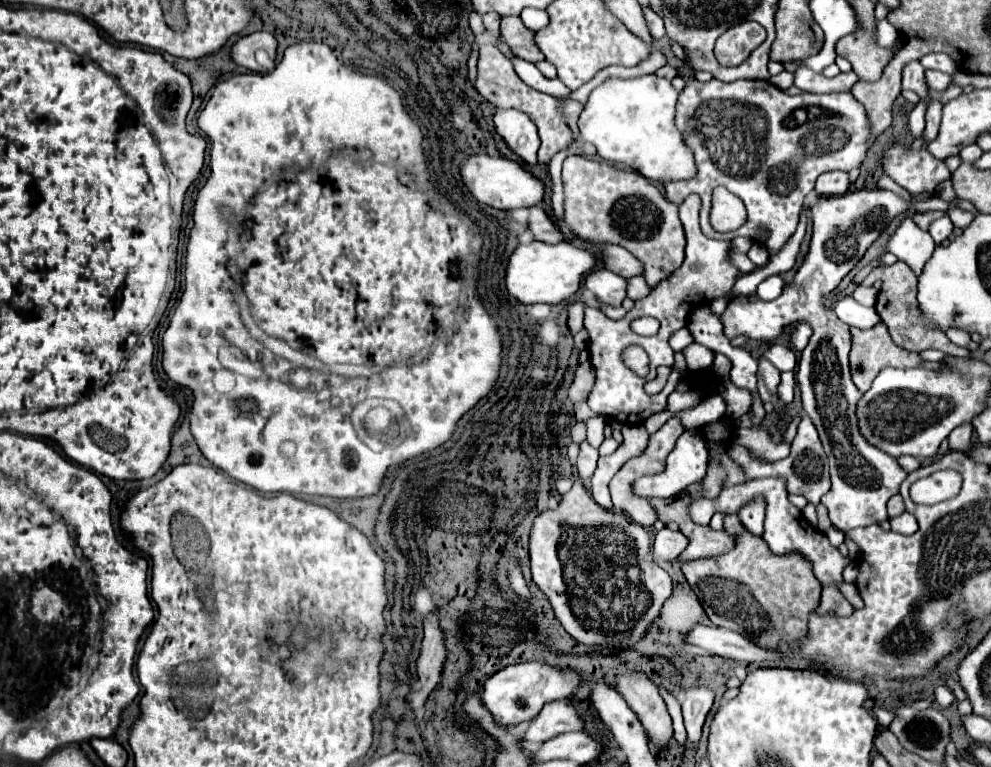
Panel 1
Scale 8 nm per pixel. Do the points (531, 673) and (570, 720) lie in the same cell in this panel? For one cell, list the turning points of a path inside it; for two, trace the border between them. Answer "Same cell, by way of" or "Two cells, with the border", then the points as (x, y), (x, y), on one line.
Two cells, with the border (524, 725), (532, 720), (532, 718), (535, 718), (547, 703), (565, 699), (569, 700)

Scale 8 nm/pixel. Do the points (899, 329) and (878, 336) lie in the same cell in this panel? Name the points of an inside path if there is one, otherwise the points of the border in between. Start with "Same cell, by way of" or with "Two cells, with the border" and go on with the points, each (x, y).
Two cells, with the border (881, 321), (888, 327), (891, 339), (894, 341), (894, 344), (897, 344), (900, 348), (903, 348), (904, 350), (920, 353)

